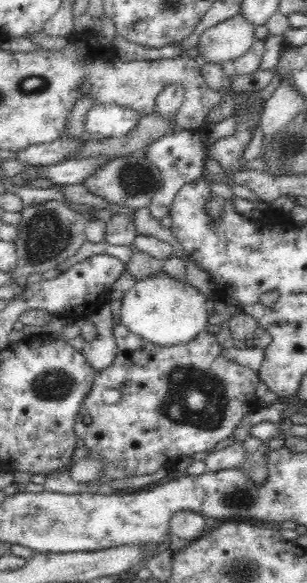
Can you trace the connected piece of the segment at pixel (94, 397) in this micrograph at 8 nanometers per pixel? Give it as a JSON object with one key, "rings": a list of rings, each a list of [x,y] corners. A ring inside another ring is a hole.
{"rings":[[[119,321],[114,327],[115,343],[117,344],[117,355],[113,363],[109,364],[105,370],[97,371],[95,378],[93,378],[93,384],[91,384],[91,390],[87,392],[75,420],[73,420],[73,431],[75,436],[78,436],[83,440],[83,447],[86,450],[86,454],[83,459],[93,459],[97,461],[103,461],[103,470],[101,475],[105,477],[106,482],[110,480],[119,480],[120,478],[131,476],[145,476],[152,475],[160,468],[163,468],[169,460],[180,460],[183,456],[193,455],[196,452],[209,451],[217,442],[231,436],[236,426],[241,422],[241,419],[251,411],[256,411],[260,405],[257,402],[258,399],[255,396],[255,389],[257,388],[257,382],[259,382],[259,375],[255,371],[243,365],[237,364],[228,360],[223,355],[223,348],[217,341],[217,336],[213,335],[209,331],[201,331],[197,338],[191,340],[191,342],[179,344],[179,346],[156,346],[151,342],[143,341],[135,333],[132,333]],[[105,390],[117,390],[120,394],[118,402],[114,404],[106,404],[103,400],[103,392]]]}

